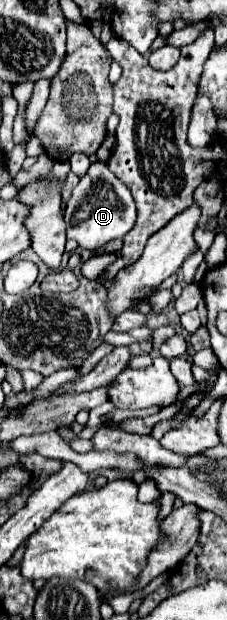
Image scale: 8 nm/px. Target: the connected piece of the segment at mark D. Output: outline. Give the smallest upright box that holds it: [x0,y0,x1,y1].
[66,162,136,250]

